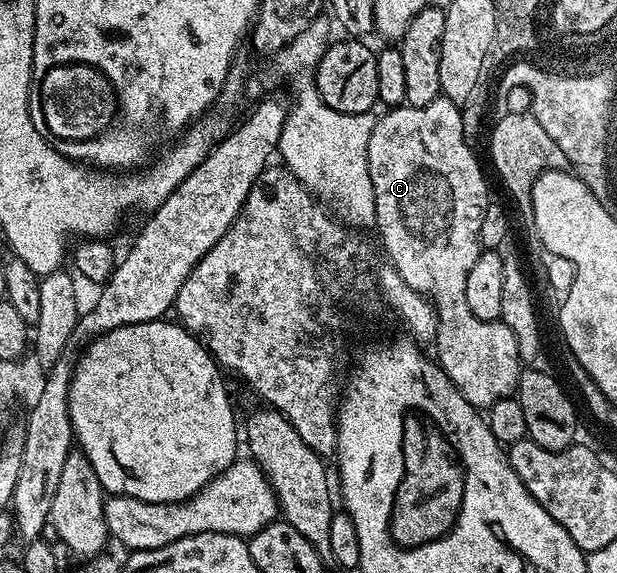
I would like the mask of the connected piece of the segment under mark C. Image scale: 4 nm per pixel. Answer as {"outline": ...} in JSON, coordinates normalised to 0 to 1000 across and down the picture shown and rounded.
{"outline":[[[713,169],[687,187],[661,187],[655,183],[629,192],[621,199],[627,201],[619,202],[616,199],[609,206],[608,223],[598,239],[598,267],[595,269],[598,309],[605,309],[608,396],[611,398],[611,405],[614,403],[616,417],[613,417],[613,422],[618,426],[618,431],[618,422],[621,422],[622,433],[619,431],[619,436],[624,440],[626,450],[643,469],[643,476],[653,485],[656,497],[663,497],[676,511],[690,515],[705,536],[705,545],[708,546],[708,581],[702,593],[702,607],[705,606],[707,616],[703,614],[703,618],[708,621],[712,639],[718,642],[720,651],[728,658],[728,665],[734,665],[734,672],[741,672],[747,693],[760,698],[771,714],[793,714],[807,696],[818,696],[836,688],[844,653],[844,628],[841,625],[841,611],[838,609],[838,595],[831,588],[828,576],[814,560],[794,564],[793,560],[780,560],[780,553],[767,553],[767,545],[760,541],[760,532],[754,527],[754,483],[760,483],[760,469],[767,469],[767,455],[773,455],[780,436],[776,408],[780,407],[781,375],[793,356],[789,312],[783,307],[781,295],[776,293],[775,274],[763,265],[767,262],[765,251],[757,250],[749,236],[749,197],[734,176]]]}

